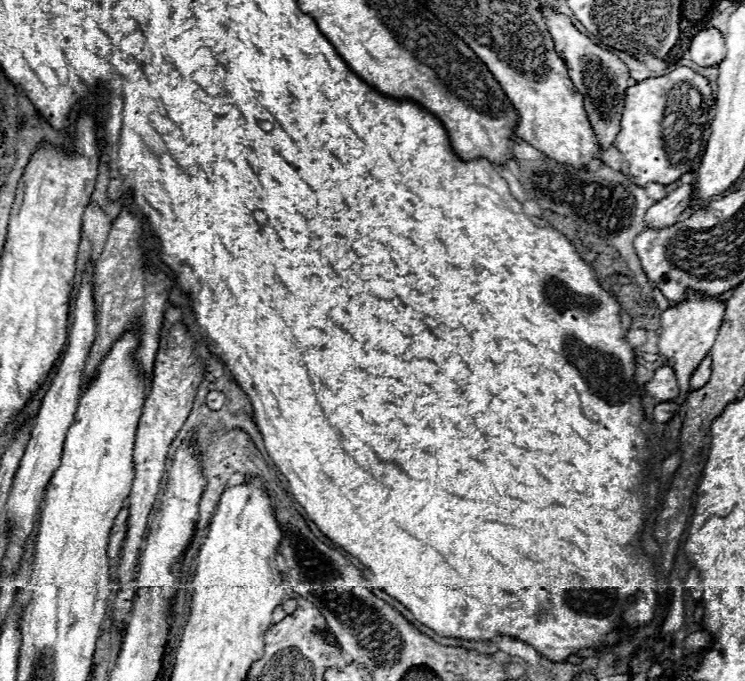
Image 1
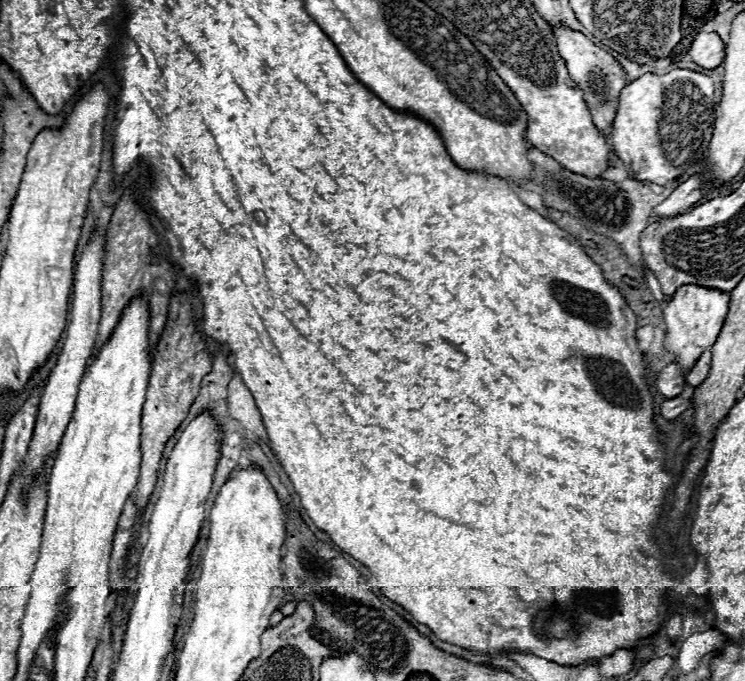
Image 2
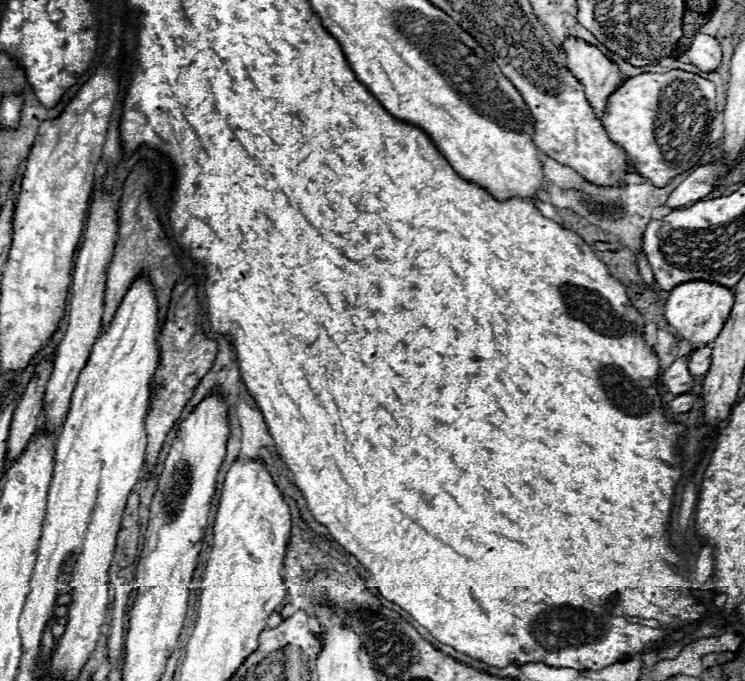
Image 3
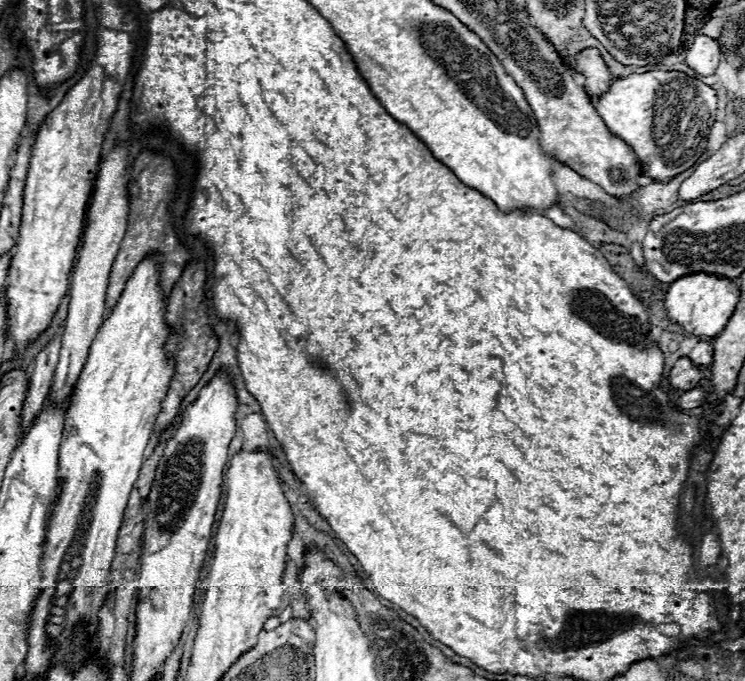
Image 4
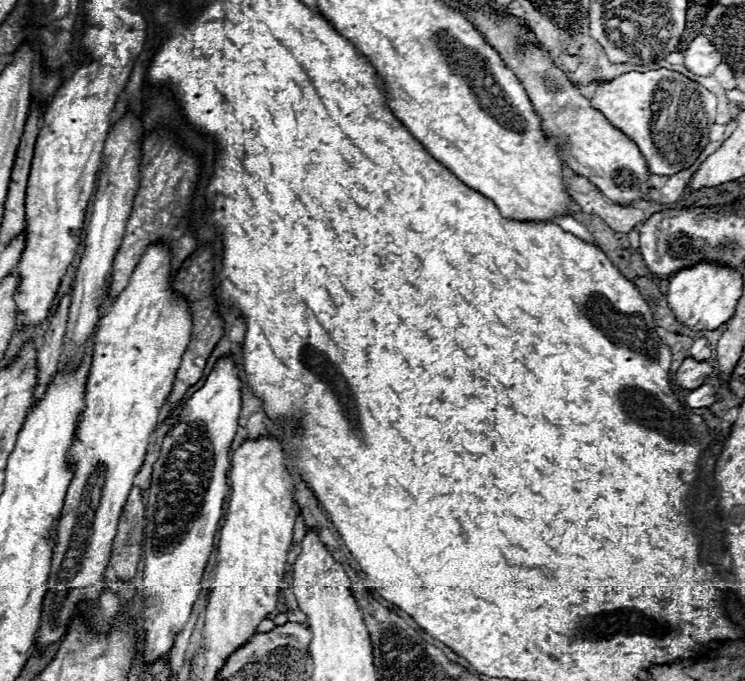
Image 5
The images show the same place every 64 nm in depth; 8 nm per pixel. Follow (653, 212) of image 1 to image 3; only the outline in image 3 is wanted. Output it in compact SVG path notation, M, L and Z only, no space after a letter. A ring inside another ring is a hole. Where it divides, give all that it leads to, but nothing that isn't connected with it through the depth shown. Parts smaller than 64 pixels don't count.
M720 160L706 164L706 166L698 166L666 200L664 208L684 208L688 204L694 204L698 200L702 200L704 196L708 196L714 188L714 184L718 182L720 176L728 174L728 166L724 166Z

